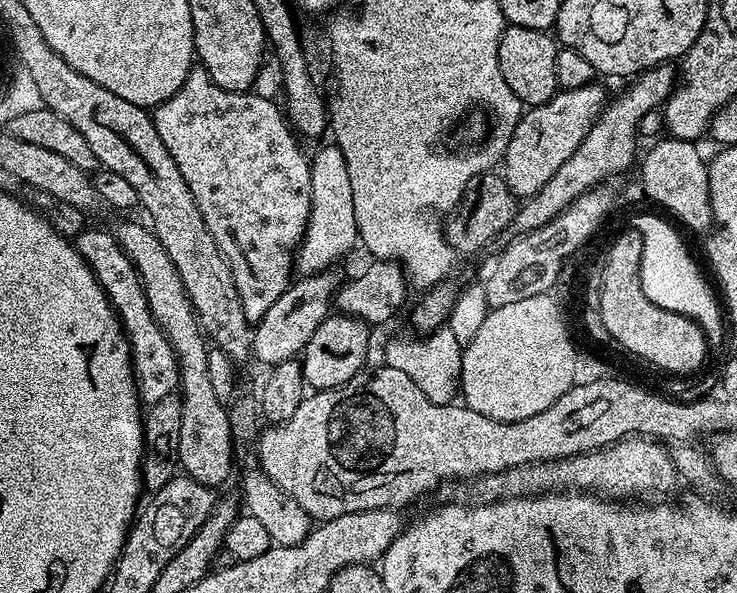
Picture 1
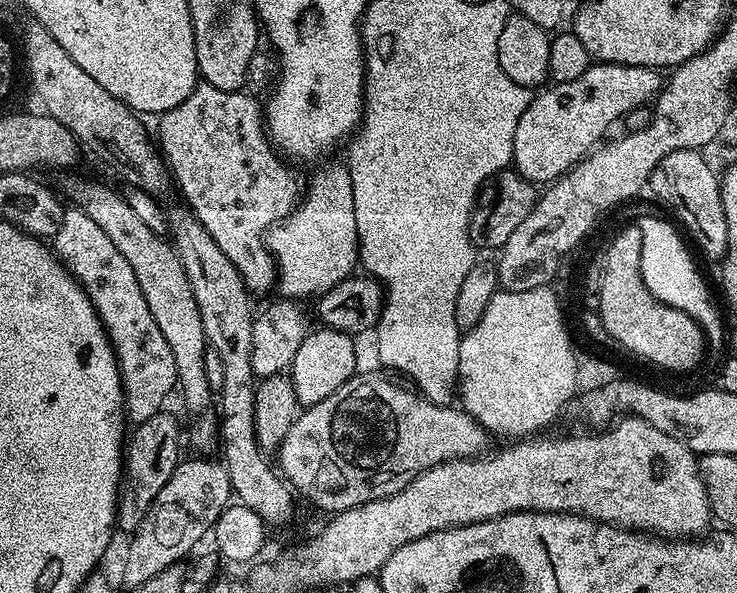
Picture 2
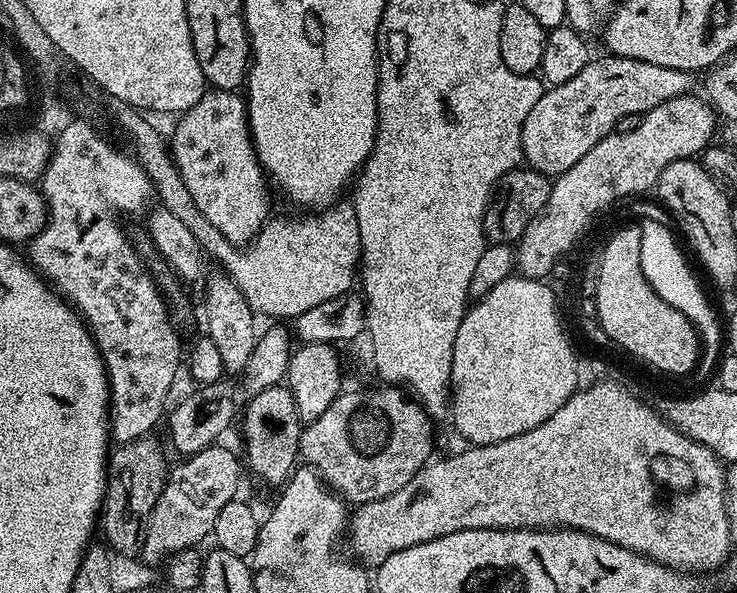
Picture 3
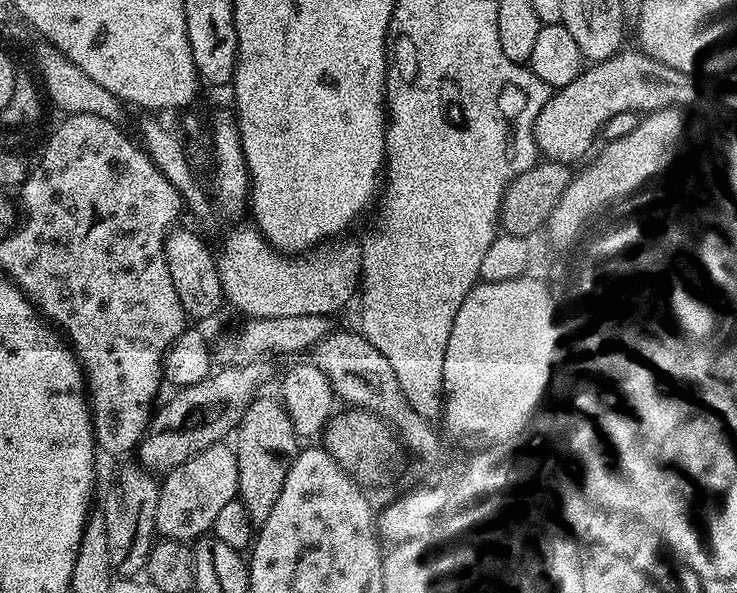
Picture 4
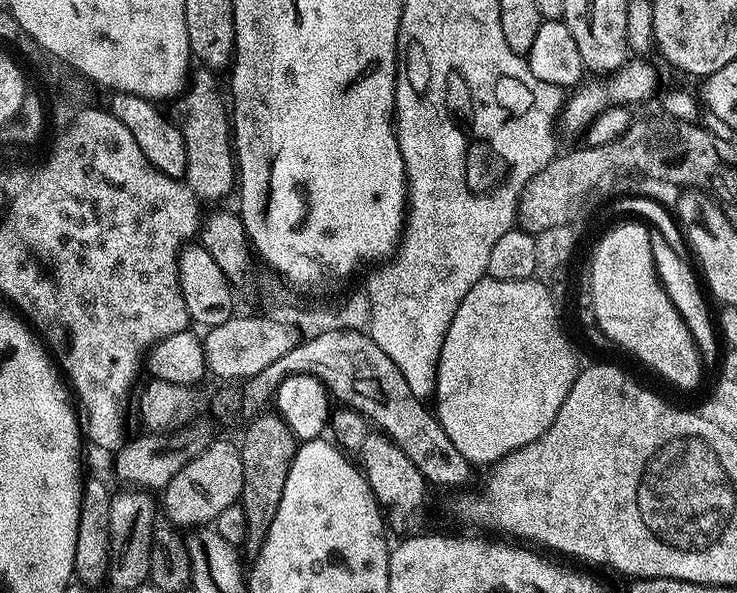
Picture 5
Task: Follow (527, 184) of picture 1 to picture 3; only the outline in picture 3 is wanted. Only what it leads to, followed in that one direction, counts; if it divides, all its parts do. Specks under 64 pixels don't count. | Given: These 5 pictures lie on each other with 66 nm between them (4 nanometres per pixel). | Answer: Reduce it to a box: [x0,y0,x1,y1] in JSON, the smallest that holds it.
[522,54,694,178]

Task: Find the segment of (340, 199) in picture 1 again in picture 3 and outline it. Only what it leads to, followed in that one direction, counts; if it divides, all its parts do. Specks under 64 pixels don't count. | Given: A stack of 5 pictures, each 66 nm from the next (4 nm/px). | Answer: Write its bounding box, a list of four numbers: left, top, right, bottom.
[195,202,362,320]

